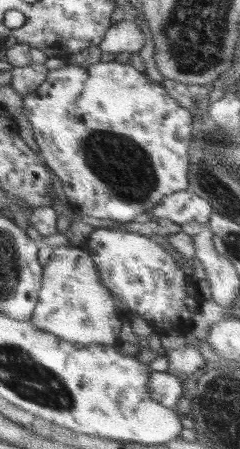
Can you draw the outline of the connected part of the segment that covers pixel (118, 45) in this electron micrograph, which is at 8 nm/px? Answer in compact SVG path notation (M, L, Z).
M129 18L118 21L106 31L99 45L105 53L138 53L145 44L145 35L141 28Z

